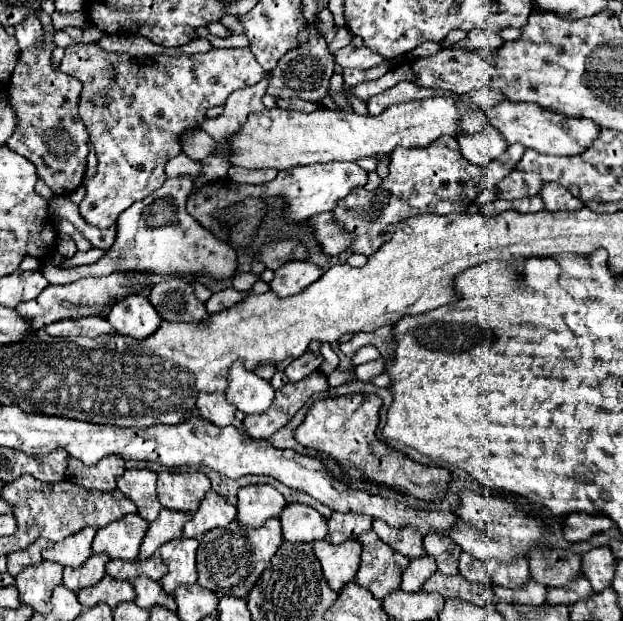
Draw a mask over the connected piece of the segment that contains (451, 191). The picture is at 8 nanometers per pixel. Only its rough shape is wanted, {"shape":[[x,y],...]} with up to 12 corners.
{"shape":[[456,137],[396,147],[376,191],[336,203],[334,221],[370,257],[396,221],[464,213],[500,181]]}

